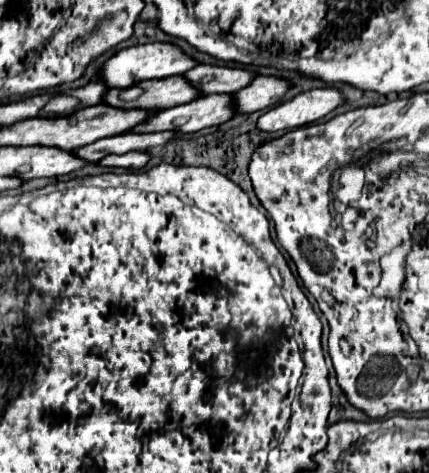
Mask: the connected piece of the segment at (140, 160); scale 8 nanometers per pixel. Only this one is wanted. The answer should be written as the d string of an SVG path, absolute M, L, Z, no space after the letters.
M128 151L124 155L108 155L100 161L100 165L108 165L108 167L124 167L124 169L144 169L144 165L150 161L150 153L142 153L142 151Z

